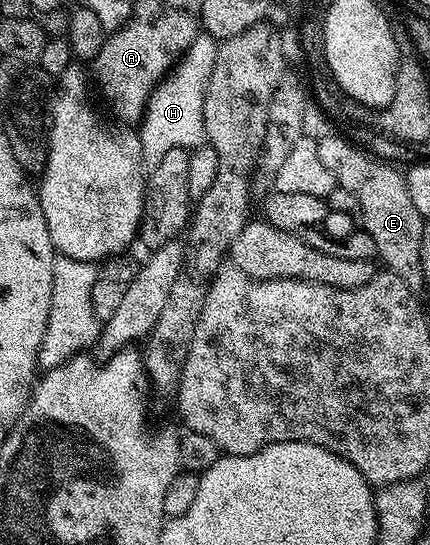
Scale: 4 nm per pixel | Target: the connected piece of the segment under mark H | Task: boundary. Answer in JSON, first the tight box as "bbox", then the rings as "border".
{"bbox":[139,34,218,168],"border":[[[198,34],[188,51],[178,59],[176,67],[153,88],[153,96],[145,106],[145,117],[139,124],[141,162],[146,168],[157,167],[170,149],[192,149],[206,142],[203,101],[218,46],[218,40],[210,35]]]}

